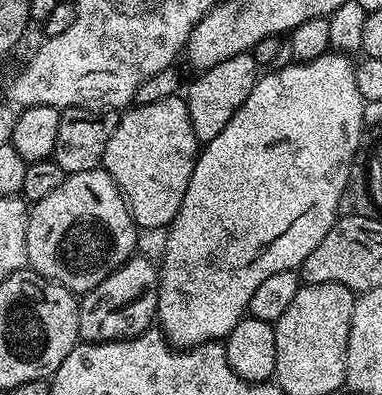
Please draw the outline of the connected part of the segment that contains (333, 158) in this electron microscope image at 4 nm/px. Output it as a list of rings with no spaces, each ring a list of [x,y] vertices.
[[[330,51],[330,52],[328,52],[328,53],[324,53],[324,55],[323,55],[323,56],[321,56],[321,57],[316,57],[316,58],[315,58],[315,59],[311,59],[311,60],[310,60],[310,61],[306,61],[306,62],[304,62],[304,63],[292,63],[292,64],[293,64],[293,65],[289,65],[289,66],[287,66],[287,67],[286,67],[286,69],[277,69],[277,68],[274,68],[274,69],[273,69],[273,70],[272,70],[272,71],[269,71],[269,72],[273,72],[273,71],[274,71],[274,73],[269,73],[269,74],[267,74],[267,75],[266,75],[266,77],[265,77],[265,74],[264,74],[264,75],[261,75],[261,76],[258,76],[258,79],[257,79],[257,82],[256,82],[256,83],[255,83],[255,87],[254,87],[254,88],[253,88],[253,90],[252,90],[252,91],[251,91],[251,95],[247,95],[247,103],[243,103],[243,107],[239,107],[239,111],[238,111],[238,112],[237,112],[237,114],[236,114],[236,115],[234,115],[234,117],[233,117],[233,118],[232,118],[232,119],[231,119],[231,123],[227,123],[227,127],[223,127],[223,131],[219,131],[219,135],[215,135],[215,139],[211,139],[211,140],[210,140],[210,141],[206,141],[206,142],[204,142],[204,145],[203,145],[203,148],[202,148],[202,149],[201,149],[201,150],[200,150],[200,152],[198,152],[198,154],[197,154],[197,162],[195,162],[195,163],[194,163],[194,165],[193,165],[193,170],[192,170],[192,171],[191,171],[191,183],[187,183],[187,195],[183,195],[183,203],[182,203],[182,204],[181,204],[181,206],[180,206],[180,207],[179,207],[179,211],[178,211],[178,212],[177,212],[177,214],[176,214],[176,215],[175,215],[175,219],[174,219],[174,220],[173,220],[173,221],[172,221],[172,223],[170,223],[170,224],[169,224],[169,225],[168,225],[168,227],[167,227],[167,232],[166,232],[166,233],[165,233],[165,234],[164,234],[164,236],[165,236],[165,235],[166,235],[166,237],[165,237],[165,254],[163,254],[163,255],[162,255],[162,257],[161,257],[161,261],[160,261],[160,260],[159,260],[159,276],[158,276],[158,279],[157,279],[157,316],[156,316],[156,318],[155,318],[155,321],[156,321],[156,324],[157,324],[157,325],[158,325],[158,326],[159,326],[159,329],[160,329],[160,332],[162,332],[162,333],[164,333],[164,334],[165,334],[165,340],[166,340],[166,341],[168,341],[168,342],[169,342],[169,344],[170,344],[170,345],[172,345],[172,346],[174,346],[174,347],[176,347],[176,348],[179,348],[179,349],[183,349],[183,350],[187,350],[187,349],[191,349],[191,348],[193,348],[193,346],[195,346],[195,345],[202,345],[202,344],[203,344],[203,343],[207,343],[207,342],[208,342],[208,341],[216,341],[216,342],[220,342],[220,341],[221,341],[221,340],[222,340],[222,339],[224,339],[224,338],[226,338],[226,337],[228,337],[228,335],[229,335],[229,332],[231,332],[231,330],[233,330],[233,329],[234,329],[234,328],[235,328],[235,326],[236,326],[236,325],[238,325],[238,324],[239,324],[239,323],[240,323],[240,322],[241,322],[241,319],[242,319],[242,317],[244,317],[244,316],[246,316],[246,313],[247,313],[247,310],[248,310],[248,307],[249,307],[249,304],[250,304],[250,303],[251,303],[251,295],[255,295],[255,291],[256,291],[256,289],[257,289],[257,288],[259,288],[259,283],[263,283],[263,279],[267,279],[267,275],[279,275],[279,271],[287,271],[287,270],[288,270],[288,269],[292,269],[292,270],[294,270],[294,271],[297,271],[297,270],[300,270],[300,268],[301,268],[301,264],[302,264],[302,263],[303,263],[303,259],[307,259],[307,255],[311,255],[311,251],[315,251],[315,247],[319,247],[319,239],[323,239],[323,235],[327,235],[327,231],[328,231],[328,230],[329,230],[329,228],[330,228],[330,227],[331,227],[331,226],[333,226],[333,223],[334,223],[334,221],[336,221],[336,220],[337,220],[337,218],[338,218],[338,216],[339,216],[339,210],[337,210],[337,208],[339,208],[339,207],[340,207],[340,205],[341,205],[341,201],[342,201],[342,202],[343,202],[343,198],[344,198],[344,197],[345,197],[345,196],[346,196],[346,189],[347,189],[347,188],[348,188],[348,186],[349,186],[349,178],[350,178],[350,177],[351,177],[351,175],[352,175],[352,171],[353,171],[353,166],[354,166],[354,165],[353,165],[353,160],[354,160],[354,159],[355,159],[355,157],[356,157],[356,155],[357,155],[357,153],[358,153],[358,152],[359,152],[359,150],[360,150],[360,149],[361,149],[361,148],[362,148],[362,146],[361,146],[361,131],[363,131],[363,126],[364,126],[364,117],[363,117],[363,109],[364,109],[364,105],[365,105],[365,101],[364,101],[364,100],[363,100],[363,98],[362,98],[362,95],[361,95],[361,93],[360,93],[360,92],[359,92],[359,90],[357,90],[357,71],[356,71],[356,68],[355,68],[355,65],[354,65],[354,62],[352,62],[352,63],[351,63],[351,62],[349,62],[349,61],[348,61],[348,59],[350,59],[350,58],[349,58],[349,57],[348,57],[348,56],[346,56],[346,54],[345,54],[345,53],[344,53],[344,52],[338,52],[338,51]]]

